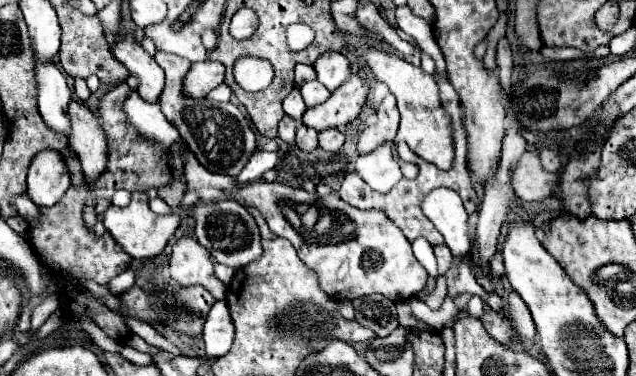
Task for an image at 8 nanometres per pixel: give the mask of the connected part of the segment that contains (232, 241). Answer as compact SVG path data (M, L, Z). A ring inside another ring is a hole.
M225 199L225 201L213 201L213 203L195 203L183 209L195 219L197 241L215 257L217 263L239 269L259 259L261 235L259 235L255 219L249 215L249 211L241 203L235 203L233 199Z

